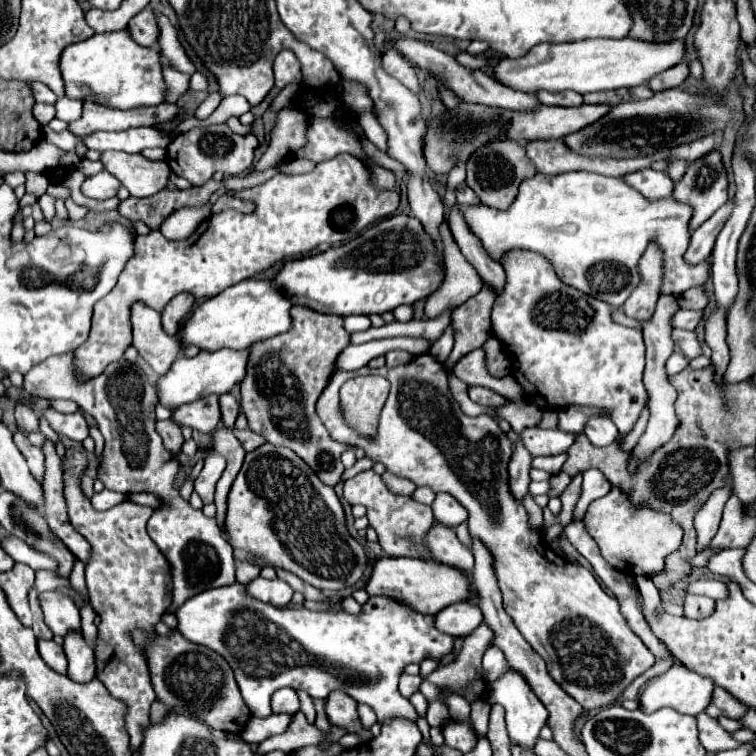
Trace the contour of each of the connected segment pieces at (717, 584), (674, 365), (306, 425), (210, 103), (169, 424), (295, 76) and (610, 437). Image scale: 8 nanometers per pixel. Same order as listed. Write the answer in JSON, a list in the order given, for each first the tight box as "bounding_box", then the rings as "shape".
[{"bounding_box":[688,578,728,600],"shape":[[[702,578],[698,582],[690,582],[688,586],[688,592],[690,594],[704,594],[704,596],[710,596],[714,600],[724,600],[728,598],[728,580],[724,578]]]},{"bounding_box":[666,353,689,376],"shape":[[[673,353],[666,362],[666,373],[673,376],[689,365],[689,361],[679,353]]]},{"bounding_box":[240,306,352,486],"shape":[[[294,306],[292,320],[294,322],[288,332],[256,342],[250,348],[248,374],[240,384],[240,408],[248,418],[250,430],[274,446],[290,448],[324,484],[334,486],[340,482],[344,472],[340,456],[352,446],[340,444],[328,434],[316,414],[316,400],[336,372],[340,352],[350,346],[350,332],[344,330],[342,316],[322,314],[306,306]]]},{"bounding_box":[196,92,224,118],"shape":[[[212,92],[212,94],[200,104],[200,108],[196,110],[196,118],[208,118],[208,116],[218,108],[218,104],[222,102],[222,98],[224,98],[224,96],[220,96],[218,92]]]},{"bounding_box":[156,420,182,454],"shape":[[[164,420],[164,422],[156,422],[156,432],[158,432],[160,438],[164,440],[164,446],[166,446],[168,450],[172,450],[172,454],[178,454],[180,446],[182,446],[180,428],[178,428],[172,420]]]},{"bounding_box":[274,50,302,90],"shape":[[[282,50],[274,60],[274,76],[276,86],[282,90],[288,84],[302,84],[300,62],[292,50]]]},{"bounding_box":[584,416,618,446],"shape":[[[594,416],[588,420],[584,434],[594,446],[608,446],[618,440],[618,430],[610,418],[604,416]]]}]

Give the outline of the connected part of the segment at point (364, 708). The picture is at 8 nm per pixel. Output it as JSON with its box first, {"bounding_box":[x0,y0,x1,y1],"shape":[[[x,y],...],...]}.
{"bounding_box":[358,704,377,729],"shape":[[[358,704],[358,714],[362,725],[366,729],[370,729],[377,722],[377,717],[372,708],[366,704]]]}

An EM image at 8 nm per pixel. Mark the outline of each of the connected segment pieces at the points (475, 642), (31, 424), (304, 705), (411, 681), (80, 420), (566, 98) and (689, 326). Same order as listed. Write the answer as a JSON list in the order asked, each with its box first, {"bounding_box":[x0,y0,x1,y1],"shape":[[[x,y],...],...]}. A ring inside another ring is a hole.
[{"bounding_box":[428,624,494,694],"shape":[[[486,624],[478,626],[470,636],[464,638],[460,656],[452,664],[434,670],[428,676],[428,682],[436,686],[448,686],[454,693],[464,694],[470,682],[483,678],[482,654],[492,642],[492,638],[494,634]]]},{"bounding_box":[14,400,38,432],"shape":[[[18,400],[16,406],[14,406],[14,416],[16,416],[16,422],[18,426],[24,430],[24,432],[38,432],[38,414],[28,406],[28,402],[24,400]]]},{"bounding_box":[296,690,316,724],"shape":[[[296,690],[296,692],[300,698],[300,710],[305,714],[308,722],[314,724],[316,710],[310,696],[303,690]]]},{"bounding_box":[398,674,422,698],"shape":[[[402,674],[402,676],[400,676],[400,686],[398,686],[398,690],[400,690],[400,694],[402,694],[404,698],[410,698],[410,696],[418,690],[420,682],[422,682],[422,678],[420,678],[420,676]]]},{"bounding_box":[40,410,88,440],"shape":[[[44,410],[40,412],[46,416],[46,420],[50,422],[50,426],[54,428],[54,432],[68,436],[70,440],[84,440],[88,438],[88,422],[84,418],[82,412],[74,412],[74,414],[62,414],[56,410]]]},{"bounding_box":[536,90,584,106],"shape":[[[564,90],[560,94],[552,94],[552,92],[542,92],[536,94],[538,100],[546,106],[580,106],[584,100],[582,100],[582,94],[576,94],[572,90]]]},{"bounding_box":[672,310,704,330],"shape":[[[680,310],[676,312],[676,316],[672,318],[672,326],[674,328],[684,328],[684,330],[694,330],[698,326],[698,322],[702,320],[704,312],[702,310]]]}]

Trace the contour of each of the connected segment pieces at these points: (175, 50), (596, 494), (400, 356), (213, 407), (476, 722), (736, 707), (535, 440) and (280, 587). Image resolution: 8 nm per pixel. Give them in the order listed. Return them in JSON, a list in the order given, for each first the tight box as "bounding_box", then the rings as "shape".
[{"bounding_box":[156,12,196,74],"shape":[[[156,12],[158,16],[158,26],[160,26],[160,52],[162,52],[162,58],[164,62],[168,62],[170,66],[178,68],[180,72],[186,72],[186,74],[194,74],[196,68],[192,64],[192,60],[188,58],[186,50],[182,48],[180,40],[178,40],[178,32],[176,28],[170,24],[170,20],[166,16],[162,16],[160,12]]]},{"bounding_box":[574,468,612,518],"shape":[[[592,468],[592,470],[586,470],[584,472],[584,482],[582,482],[582,496],[576,504],[576,510],[574,510],[574,518],[582,518],[586,514],[586,508],[592,500],[604,496],[608,490],[612,488],[612,484],[606,480],[606,476]]]},{"bounding_box":[385,350,414,368],"shape":[[[393,350],[390,351],[390,353],[387,353],[385,358],[386,366],[394,368],[394,366],[400,366],[400,364],[404,364],[404,362],[410,362],[414,356],[412,356],[412,354],[408,354],[406,351]]]},{"bounding_box":[172,394,222,434],"shape":[[[210,394],[208,398],[200,398],[196,402],[188,402],[184,406],[178,406],[172,420],[176,424],[186,424],[198,432],[212,434],[222,420],[218,394]]]},{"bounding_box":[470,699,491,736],"shape":[[[485,699],[471,704],[470,717],[478,736],[487,735],[490,710],[491,705]]]},{"bounding_box":[706,686,748,718],"shape":[[[716,686],[714,688],[714,696],[710,706],[706,708],[706,714],[712,718],[720,718],[722,714],[728,718],[742,718],[744,710],[748,710],[746,704],[742,704],[740,700],[736,700],[730,692],[726,692],[724,688]]]},{"bounding_box":[520,428,578,456],"shape":[[[526,428],[520,434],[520,442],[532,456],[550,456],[566,452],[578,434],[568,434],[562,430],[542,430],[542,428]]]},{"bounding_box":[246,578,294,608],"shape":[[[254,578],[252,582],[246,584],[246,590],[252,598],[272,604],[276,608],[286,608],[292,600],[292,594],[294,594],[294,590],[280,578],[276,578],[276,580]]]}]

